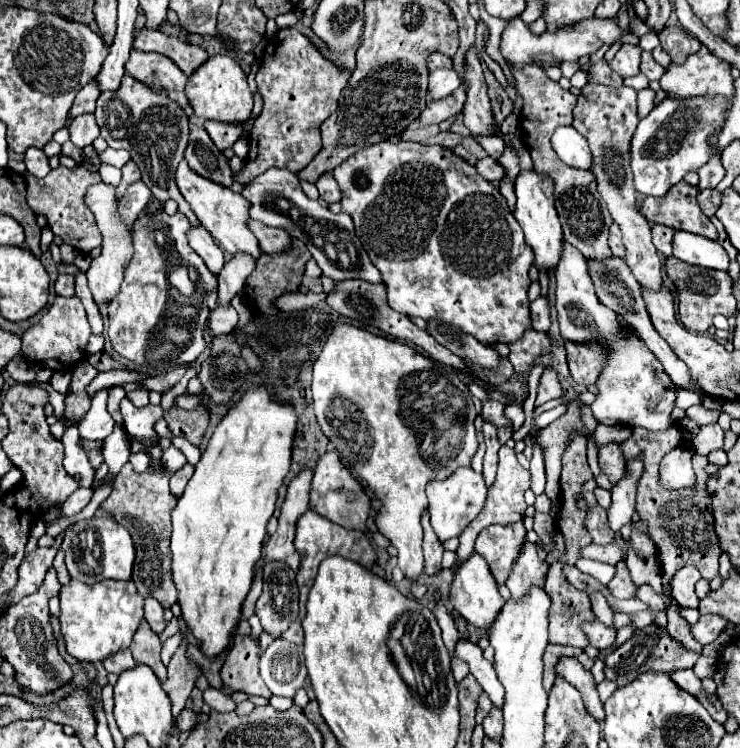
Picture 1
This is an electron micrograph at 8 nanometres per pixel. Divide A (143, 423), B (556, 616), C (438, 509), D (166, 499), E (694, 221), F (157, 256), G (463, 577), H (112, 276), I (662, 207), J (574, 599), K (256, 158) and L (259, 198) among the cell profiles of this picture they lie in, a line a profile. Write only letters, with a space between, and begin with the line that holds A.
A
B J
C
D
E I
F
G
H
K
L

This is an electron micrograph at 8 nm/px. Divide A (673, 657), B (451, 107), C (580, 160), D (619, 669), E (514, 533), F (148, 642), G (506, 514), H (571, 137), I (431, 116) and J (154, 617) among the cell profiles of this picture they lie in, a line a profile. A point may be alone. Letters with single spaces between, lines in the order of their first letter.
A D
B I
C H
E
F
G
J

